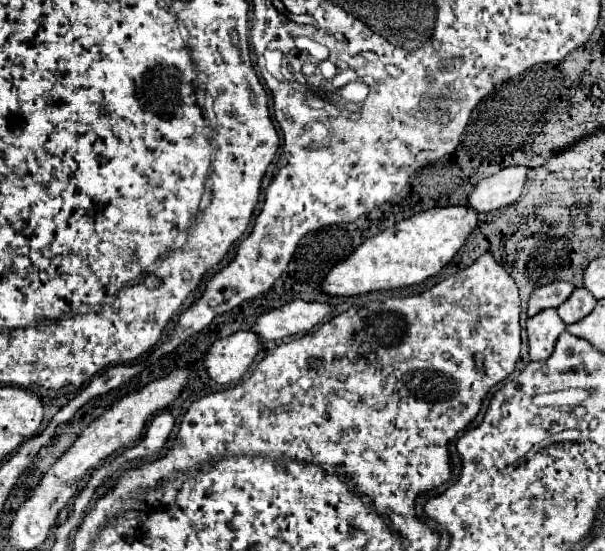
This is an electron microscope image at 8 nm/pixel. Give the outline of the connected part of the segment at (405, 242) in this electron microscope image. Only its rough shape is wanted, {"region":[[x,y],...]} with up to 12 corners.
{"region":[[435,207],[361,243],[321,289],[359,295],[437,275],[477,227]]}

